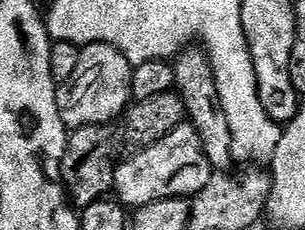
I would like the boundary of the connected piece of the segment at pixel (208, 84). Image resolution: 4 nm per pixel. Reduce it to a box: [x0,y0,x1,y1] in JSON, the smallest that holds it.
[171,46,234,169]

